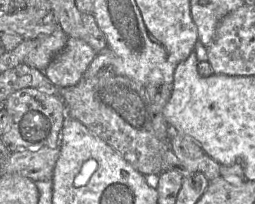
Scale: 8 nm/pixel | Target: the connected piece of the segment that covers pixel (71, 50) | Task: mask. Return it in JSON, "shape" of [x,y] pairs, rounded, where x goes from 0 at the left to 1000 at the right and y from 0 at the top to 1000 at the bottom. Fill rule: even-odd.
{"shape":[[[267,181],[255,230],[180,333],[176,373],[231,436],[290,422],[322,387],[373,270],[329,196]]]}

